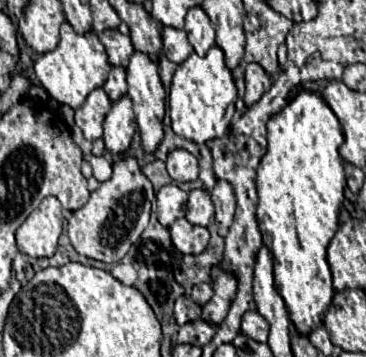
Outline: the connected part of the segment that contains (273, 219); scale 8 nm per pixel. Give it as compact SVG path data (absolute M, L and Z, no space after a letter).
M310 91L298 93L294 101L268 121L268 151L258 167L258 225L264 235L264 245L270 249L274 259L274 285L286 303L290 321L302 335L308 335L312 329L322 325L322 315L334 297L326 249L338 229L338 213L344 201L344 159L338 153L342 141L342 127L322 97Z

